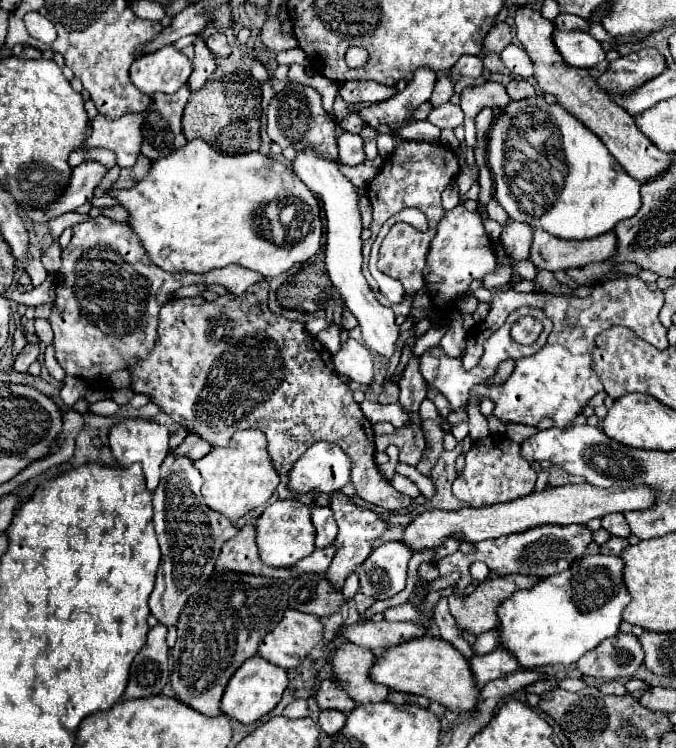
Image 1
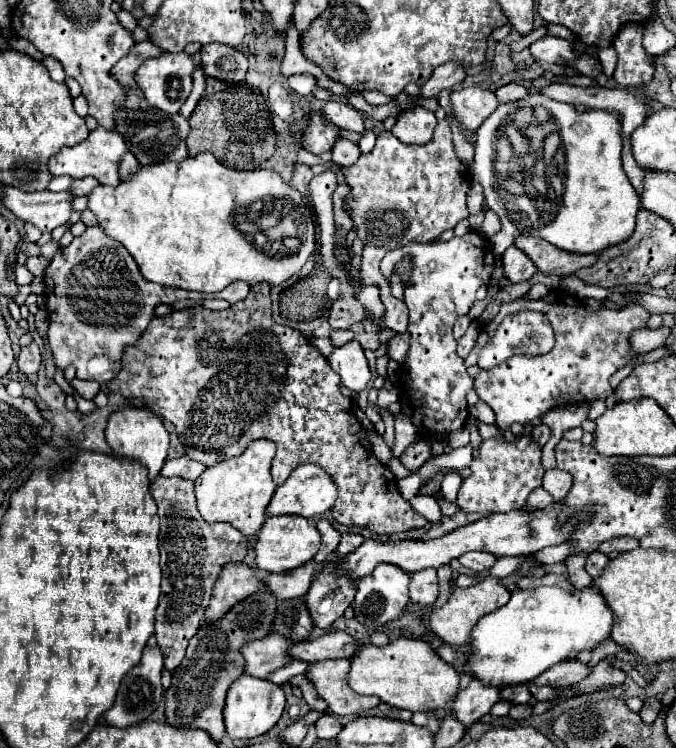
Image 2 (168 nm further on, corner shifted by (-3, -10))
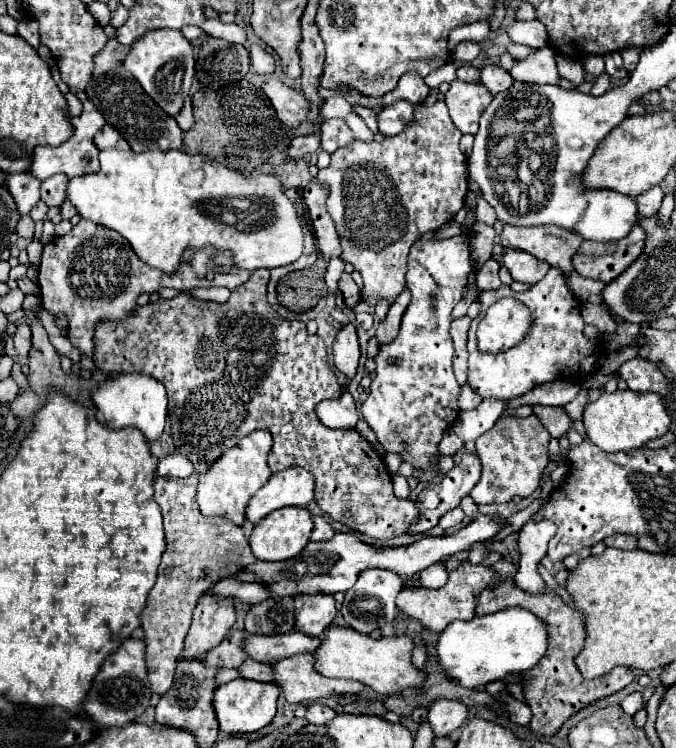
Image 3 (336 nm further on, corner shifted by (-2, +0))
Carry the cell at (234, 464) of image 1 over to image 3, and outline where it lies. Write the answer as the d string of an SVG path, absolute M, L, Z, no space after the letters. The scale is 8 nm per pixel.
M255 430L245 436L237 446L227 450L217 462L213 462L207 472L199 474L197 504L203 516L223 516L235 524L245 522L245 510L253 494L271 478L267 466L267 454L271 450L271 434L267 430Z

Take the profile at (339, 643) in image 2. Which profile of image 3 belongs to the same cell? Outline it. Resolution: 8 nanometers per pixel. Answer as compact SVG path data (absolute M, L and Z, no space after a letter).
M297 630L285 636L253 636L251 634L245 640L247 656L263 664L275 664L277 660L289 658L293 654L315 652L319 646L321 646L321 638L311 638Z

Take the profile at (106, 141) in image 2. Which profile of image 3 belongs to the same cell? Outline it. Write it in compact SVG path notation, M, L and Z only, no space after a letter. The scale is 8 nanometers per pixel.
M70 88L70 92L73 92L78 98L81 98L81 102L83 102L83 114L81 116L77 116L77 118L73 118L71 122L73 122L73 126L75 126L75 132L73 132L73 136L67 140L67 142L63 142L63 144L59 144L59 146L55 146L55 148L47 148L47 146L39 146L37 150L35 150L35 154L33 154L33 164L31 164L31 174L33 176L37 176L39 180L45 180L45 178L49 178L49 176L53 176L53 174L67 174L67 176L83 176L83 174L93 174L93 172L99 172L99 148L93 144L93 136L101 130L101 126L105 126L105 118L103 118L103 114L91 104L91 100L89 98L85 98L85 92L73 91Z

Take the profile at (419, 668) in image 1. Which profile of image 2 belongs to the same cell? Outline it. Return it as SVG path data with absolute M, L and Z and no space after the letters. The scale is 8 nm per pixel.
M398 638L382 648L374 644L360 646L360 650L350 658L346 680L356 694L378 696L388 706L410 712L432 712L454 700L460 676L450 664L442 662L426 642Z

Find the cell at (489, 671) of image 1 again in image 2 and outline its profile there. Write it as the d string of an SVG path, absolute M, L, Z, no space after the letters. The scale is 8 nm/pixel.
M472 680L468 688L458 690L452 704L452 714L468 730L470 724L488 714L496 702L498 702L498 690L490 690L490 686L482 686L482 682Z

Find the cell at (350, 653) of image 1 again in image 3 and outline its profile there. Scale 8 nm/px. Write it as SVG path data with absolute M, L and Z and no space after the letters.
M295 654L291 658L279 660L273 668L275 684L281 686L285 698L291 704L301 704L335 694L347 694L357 698L365 692L365 686L361 682L335 682L331 678L321 676L313 668L313 654Z

